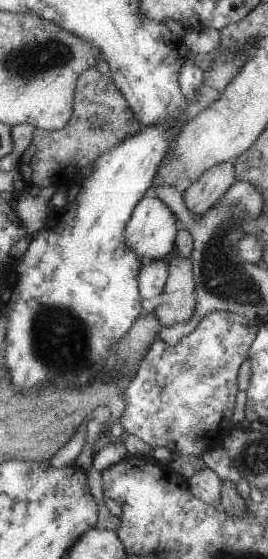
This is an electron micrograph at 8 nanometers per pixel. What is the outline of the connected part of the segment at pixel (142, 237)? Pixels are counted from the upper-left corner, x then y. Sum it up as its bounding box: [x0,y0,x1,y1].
[126,196,178,261]

